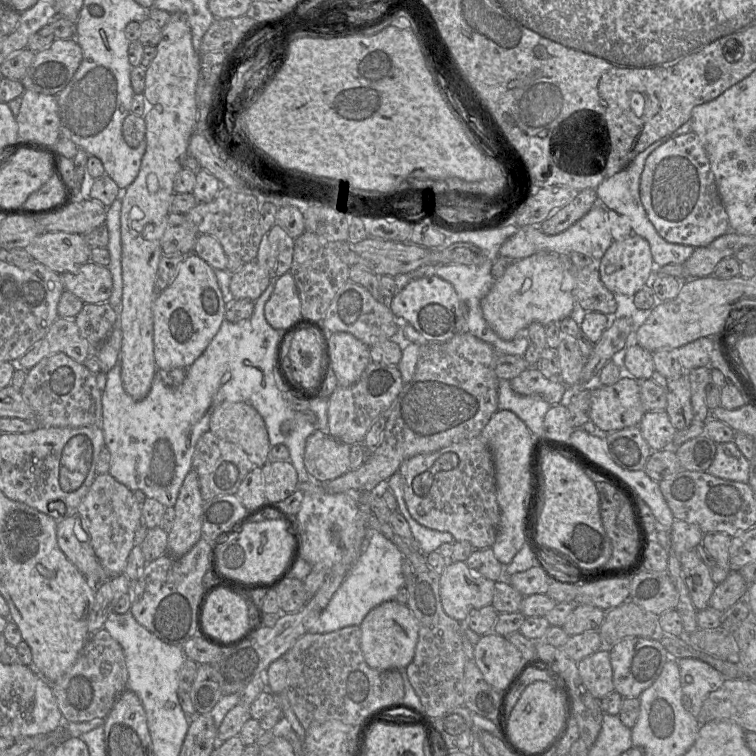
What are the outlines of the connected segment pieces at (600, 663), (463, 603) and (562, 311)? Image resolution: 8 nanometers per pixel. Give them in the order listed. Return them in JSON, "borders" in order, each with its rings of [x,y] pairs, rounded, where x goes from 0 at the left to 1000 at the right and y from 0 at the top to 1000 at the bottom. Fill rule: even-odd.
{"borders":[[[[794,858],[765,876],[765,889],[772,910],[795,926],[812,914],[811,890],[804,858]]],[[[594,743],[582,759],[582,790],[589,811],[598,819],[614,821],[624,810],[649,800],[655,770],[630,755],[623,755],[616,743]]],[[[712,333],[683,344],[669,354],[664,366],[652,374],[648,385],[636,398],[636,407],[640,422],[660,446],[676,450],[683,443],[692,443],[690,439],[706,426],[724,430],[741,426],[755,418],[762,405],[761,396],[754,386],[742,382],[743,370],[747,365],[747,340],[750,339],[730,333]]]]}

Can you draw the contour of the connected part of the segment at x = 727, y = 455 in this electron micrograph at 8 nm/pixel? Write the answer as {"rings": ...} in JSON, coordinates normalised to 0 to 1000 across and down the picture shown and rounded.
{"rings":[[[971,585],[948,587],[947,601],[935,624],[946,631],[989,638],[992,608],[984,604]]]}

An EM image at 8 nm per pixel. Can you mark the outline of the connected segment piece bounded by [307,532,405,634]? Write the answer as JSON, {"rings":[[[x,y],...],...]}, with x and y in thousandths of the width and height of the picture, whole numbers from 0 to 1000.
{"rings":[[[488,704],[484,721],[472,742],[406,837],[430,839],[460,828],[476,828],[492,806],[521,794],[529,776],[536,772],[532,739],[533,733],[522,720],[503,704]]]}

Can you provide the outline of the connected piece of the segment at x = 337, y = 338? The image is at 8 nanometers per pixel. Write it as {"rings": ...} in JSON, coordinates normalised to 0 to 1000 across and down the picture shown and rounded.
{"rings":[[[430,439],[434,489],[439,487],[448,511],[462,512],[492,479],[488,459],[459,439]]]}

